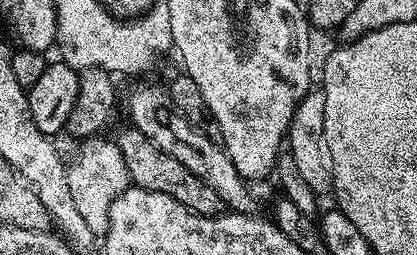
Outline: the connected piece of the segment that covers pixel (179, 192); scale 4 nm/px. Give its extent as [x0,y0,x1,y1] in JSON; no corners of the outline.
[116,126,224,216]

